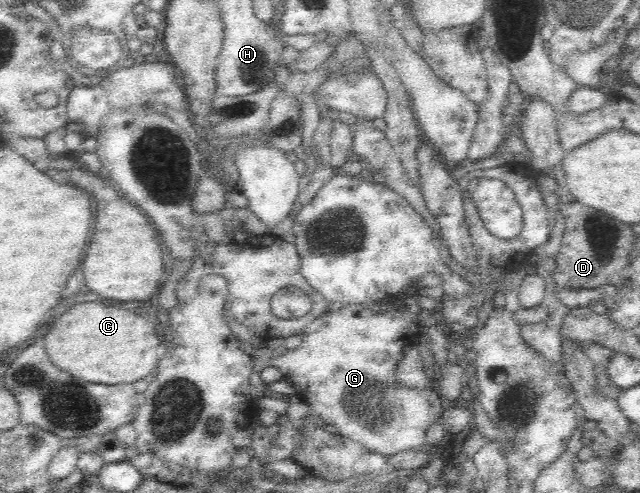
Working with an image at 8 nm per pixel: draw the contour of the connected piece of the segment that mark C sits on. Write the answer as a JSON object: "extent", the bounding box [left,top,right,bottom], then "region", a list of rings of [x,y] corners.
{"extent":[44,302,162,384],"region":[[[84,302],[62,314],[44,336],[50,360],[64,372],[96,384],[130,384],[148,376],[156,364],[156,348],[162,344],[156,326],[122,306]]]}

